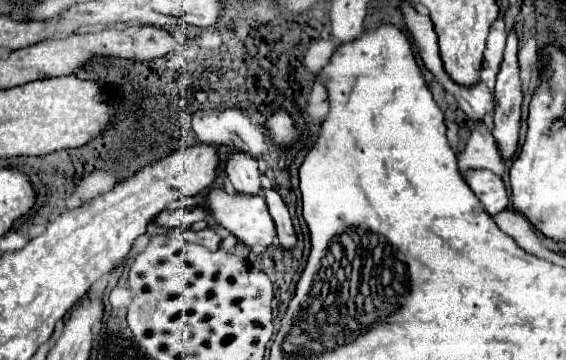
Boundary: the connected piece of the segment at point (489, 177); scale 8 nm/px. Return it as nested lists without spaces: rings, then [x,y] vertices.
[[[476,169],[476,171],[466,171],[464,179],[490,215],[496,215],[508,207],[510,199],[506,185],[502,187],[502,179],[496,173]]]

